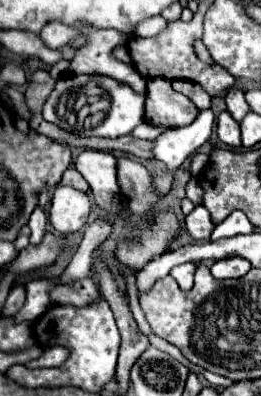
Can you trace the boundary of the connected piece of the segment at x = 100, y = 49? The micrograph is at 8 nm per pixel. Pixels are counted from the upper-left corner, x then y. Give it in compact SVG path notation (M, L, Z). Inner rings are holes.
M83 30L89 36L89 42L83 48L77 48L73 56L73 74L87 74L87 76L109 76L115 78L121 84L131 86L135 92L145 94L145 78L131 66L117 62L111 56L111 50L115 46L127 44L127 34L117 30Z

